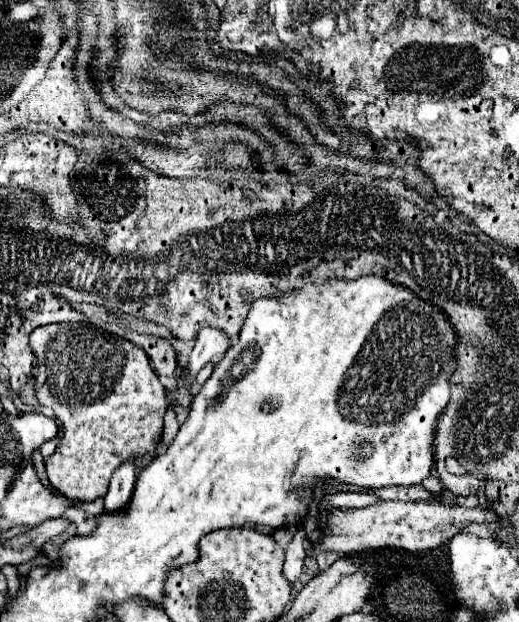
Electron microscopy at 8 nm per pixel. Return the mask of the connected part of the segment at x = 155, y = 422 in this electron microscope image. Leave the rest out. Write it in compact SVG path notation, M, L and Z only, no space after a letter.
M81 322L45 324L31 332L29 344L37 358L37 366L43 364L43 386L41 376L37 376L35 382L37 400L41 406L53 408L55 416L63 422L65 428L61 446L47 460L49 482L67 498L103 498L113 472L125 460L137 458L139 466L145 468L157 456L155 440L163 430L163 414L169 406L167 392L159 382L155 370L149 366L149 358L145 356L145 352L129 340L109 334L103 328Z

